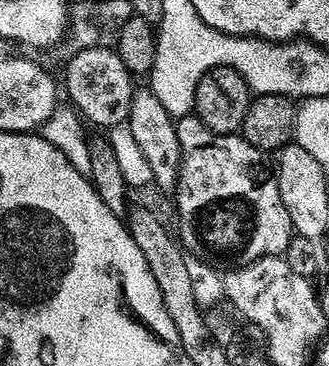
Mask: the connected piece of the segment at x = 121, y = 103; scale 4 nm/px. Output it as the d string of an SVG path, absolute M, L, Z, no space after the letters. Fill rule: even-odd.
M97 45L71 56L66 64L68 68L64 71L64 83L62 79L63 90L64 87L68 90L68 95L72 98L69 99L71 106L89 124L92 122L96 127L109 129L127 120L134 94L134 76L126 69L126 65L122 65L122 57L118 57L115 49Z

